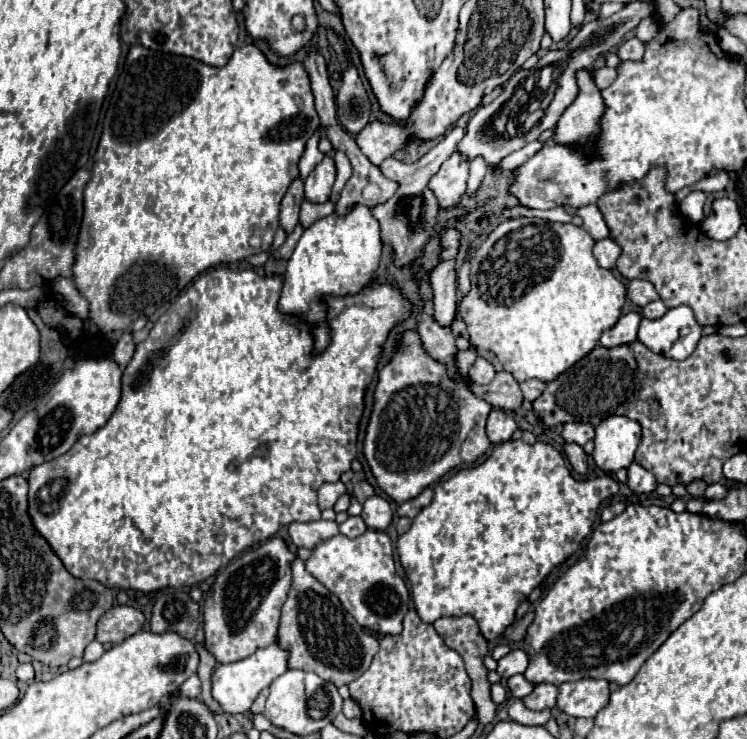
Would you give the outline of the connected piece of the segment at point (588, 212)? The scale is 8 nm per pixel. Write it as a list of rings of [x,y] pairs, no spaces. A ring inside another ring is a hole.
[[[589,204],[589,206],[581,206],[577,208],[577,216],[583,218],[583,228],[595,238],[595,240],[601,240],[601,238],[607,238],[609,236],[609,228],[599,212],[599,208],[595,204]]]

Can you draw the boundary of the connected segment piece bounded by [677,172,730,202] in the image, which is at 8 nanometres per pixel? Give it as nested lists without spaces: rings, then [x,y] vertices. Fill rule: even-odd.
[[[719,172],[719,174],[715,174],[715,176],[705,176],[703,180],[699,180],[699,182],[691,184],[691,186],[679,190],[679,192],[677,192],[677,202],[681,202],[689,192],[695,190],[703,191],[705,193],[725,190],[729,181],[730,179],[729,176],[727,176],[727,172]]]

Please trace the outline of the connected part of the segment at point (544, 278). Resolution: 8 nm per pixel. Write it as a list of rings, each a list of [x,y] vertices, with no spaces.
[[[539,218],[503,220],[483,242],[471,264],[471,290],[457,306],[467,324],[469,342],[477,350],[493,352],[517,382],[531,378],[551,382],[577,360],[587,356],[605,330],[613,328],[625,304],[625,286],[611,270],[599,268],[593,258],[595,240],[579,226]]]

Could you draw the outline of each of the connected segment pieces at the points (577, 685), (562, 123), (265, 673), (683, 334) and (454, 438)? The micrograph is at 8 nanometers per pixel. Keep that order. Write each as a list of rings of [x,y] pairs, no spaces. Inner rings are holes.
[[[585,678],[577,682],[565,682],[559,686],[557,708],[561,708],[567,716],[579,718],[595,718],[597,712],[609,700],[609,682]]]
[[[579,72],[579,96],[563,112],[555,128],[555,142],[581,144],[583,152],[591,152],[599,132],[599,116],[603,114],[603,98],[589,72]]]
[[[277,642],[257,650],[255,654],[247,656],[245,660],[231,662],[231,664],[217,664],[213,670],[213,698],[221,704],[227,714],[243,714],[251,708],[257,694],[267,688],[275,678],[287,672],[287,652],[283,652]]]
[[[689,306],[669,308],[665,316],[657,320],[641,320],[639,342],[649,350],[673,360],[685,360],[693,354],[701,338],[701,326]]]
[[[405,330],[403,334],[397,334],[397,348],[393,352],[393,358],[379,370],[377,388],[373,394],[373,408],[363,438],[363,456],[377,480],[377,486],[397,504],[415,498],[417,494],[421,494],[421,490],[437,482],[443,474],[457,468],[459,464],[475,462],[491,446],[485,424],[493,408],[471,390],[471,380],[467,376],[475,358],[477,354],[473,348],[457,350],[455,364],[461,378],[455,380],[443,362],[433,360],[427,354],[417,330]]]

